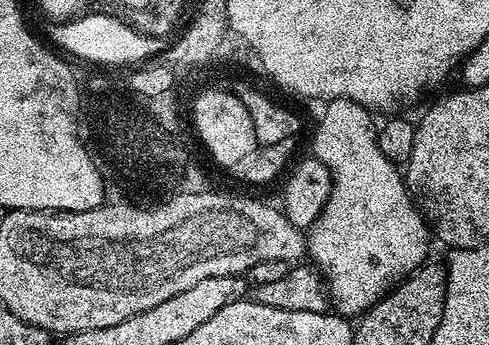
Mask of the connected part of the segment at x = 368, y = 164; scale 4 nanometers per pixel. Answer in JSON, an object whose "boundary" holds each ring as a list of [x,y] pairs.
{"boundary":[[[334,98],[326,101],[324,106],[325,111],[322,112],[321,119],[318,120],[317,127],[313,130],[313,150],[311,150],[311,154],[312,157],[318,158],[327,167],[329,174],[333,177],[333,187],[331,188],[331,196],[327,196],[327,204],[319,212],[317,219],[308,227],[307,254],[310,259],[313,257],[311,259],[312,265],[315,267],[317,273],[321,275],[325,283],[327,298],[331,303],[332,309],[342,316],[360,316],[366,310],[371,309],[380,298],[384,298],[398,282],[408,278],[418,268],[425,265],[427,259],[430,257],[429,238],[431,242],[431,231],[429,229],[429,223],[425,221],[425,217],[417,209],[417,203],[413,201],[413,196],[409,193],[408,186],[405,185],[405,179],[402,171],[399,169],[398,163],[387,160],[387,156],[383,156],[383,152],[379,148],[379,144],[377,143],[378,127],[375,125],[375,122],[373,126],[374,115],[366,107],[361,106],[357,102],[353,102],[349,98]]]}

